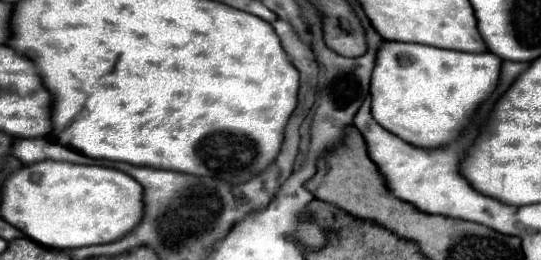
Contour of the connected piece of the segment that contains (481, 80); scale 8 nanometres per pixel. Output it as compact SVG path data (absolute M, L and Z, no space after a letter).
M384 41L382 51L378 51L376 67L372 75L372 117L386 127L390 133L406 139L406 143L414 143L414 147L422 149L438 149L454 143L460 133L470 125L470 119L482 107L484 101L496 91L500 79L502 59L494 53L462 53L438 47L426 47L416 43L394 43Z

